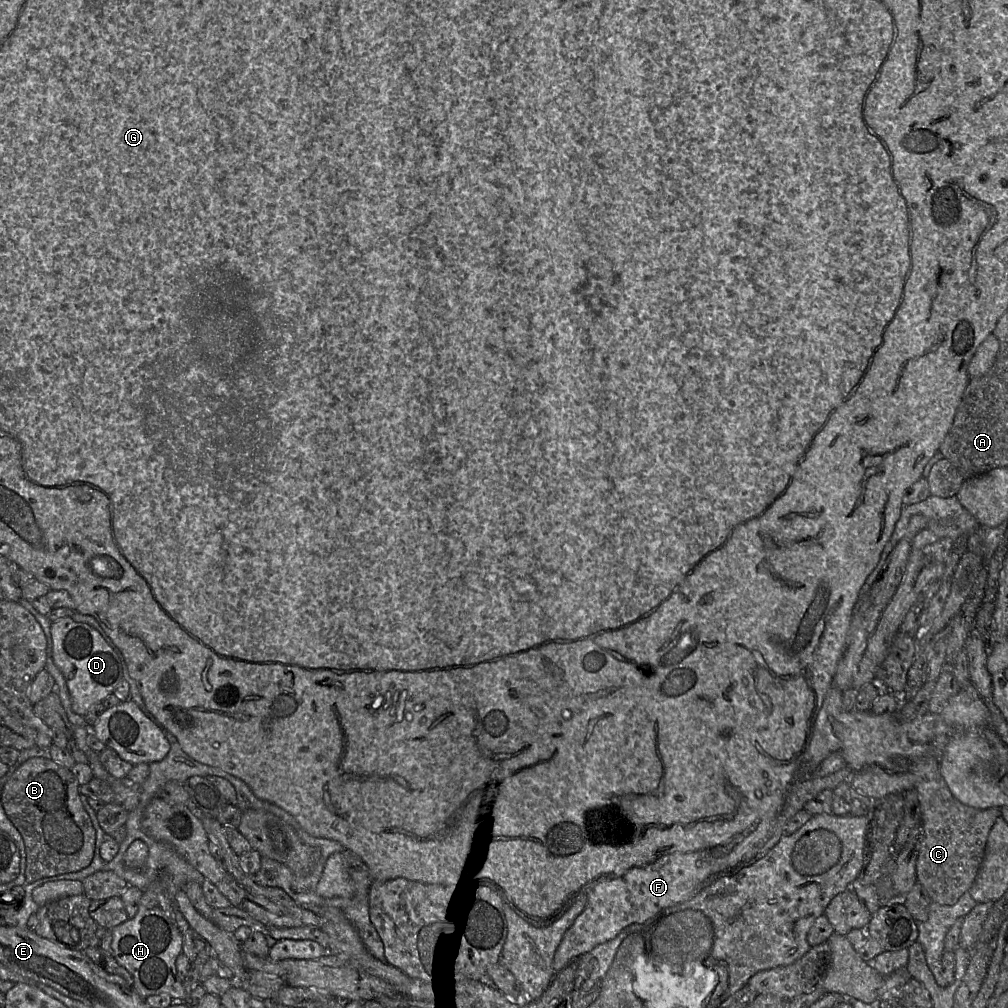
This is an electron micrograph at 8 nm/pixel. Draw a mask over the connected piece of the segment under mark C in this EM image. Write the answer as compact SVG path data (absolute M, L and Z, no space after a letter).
M924 756L911 762L909 772L918 776L914 786L921 813L921 834L916 861L917 882L933 902L954 905L973 886L985 856L989 833L1001 815L997 807L976 809L959 802L939 769L939 759Z

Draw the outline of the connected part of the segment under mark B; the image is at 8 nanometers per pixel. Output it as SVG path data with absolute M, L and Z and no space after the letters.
M33 757L25 761L4 785L2 805L21 834L26 848L27 882L80 871L91 864L96 831L83 807L79 788L71 769L46 757Z

